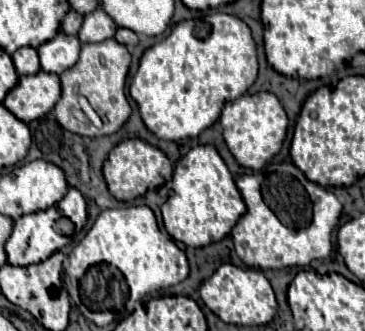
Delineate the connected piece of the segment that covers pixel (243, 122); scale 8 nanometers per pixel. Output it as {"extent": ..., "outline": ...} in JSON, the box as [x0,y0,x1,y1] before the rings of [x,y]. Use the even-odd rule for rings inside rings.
{"extent":[221,93,287,171],"outline":[[[253,93],[253,95],[243,95],[231,103],[227,103],[221,111],[221,127],[223,127],[223,137],[237,159],[239,165],[249,167],[252,171],[261,171],[279,151],[287,133],[287,115],[285,109],[281,107],[279,99],[269,93]]]}

